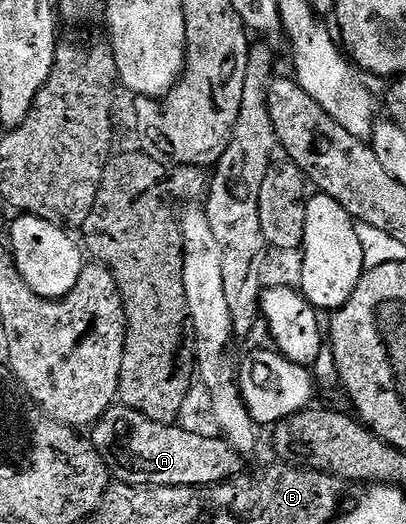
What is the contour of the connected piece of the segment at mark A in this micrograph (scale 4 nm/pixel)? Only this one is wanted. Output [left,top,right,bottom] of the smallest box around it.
[90,405,241,488]

